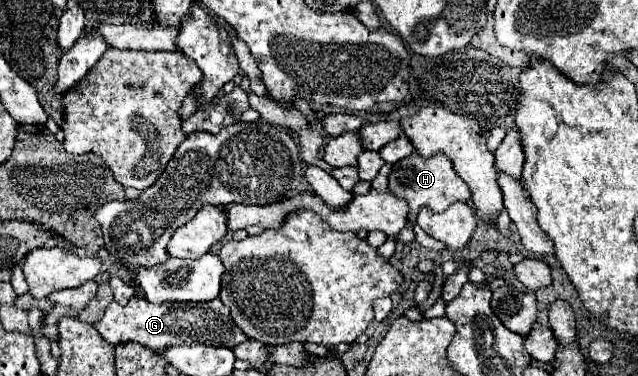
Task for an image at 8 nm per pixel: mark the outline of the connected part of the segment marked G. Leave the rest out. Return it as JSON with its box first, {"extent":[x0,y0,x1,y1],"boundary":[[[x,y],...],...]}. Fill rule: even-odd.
{"extent":[95,296,247,354],"boundary":[[[133,296],[125,306],[111,302],[99,322],[95,322],[97,332],[113,346],[123,342],[139,342],[153,352],[163,354],[163,346],[175,344],[213,344],[213,346],[227,346],[233,348],[247,340],[247,336],[231,322],[227,308],[219,302],[219,298],[209,302],[165,302],[165,304],[151,304],[145,298]]]}

